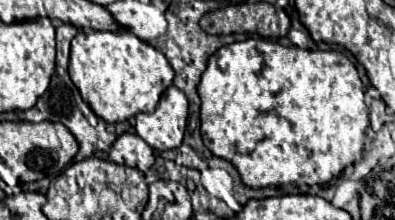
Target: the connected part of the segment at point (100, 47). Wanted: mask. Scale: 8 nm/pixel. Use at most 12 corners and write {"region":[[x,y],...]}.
{"region":[[132,31],[72,39],[68,73],[106,123],[152,113],[174,69]]}

